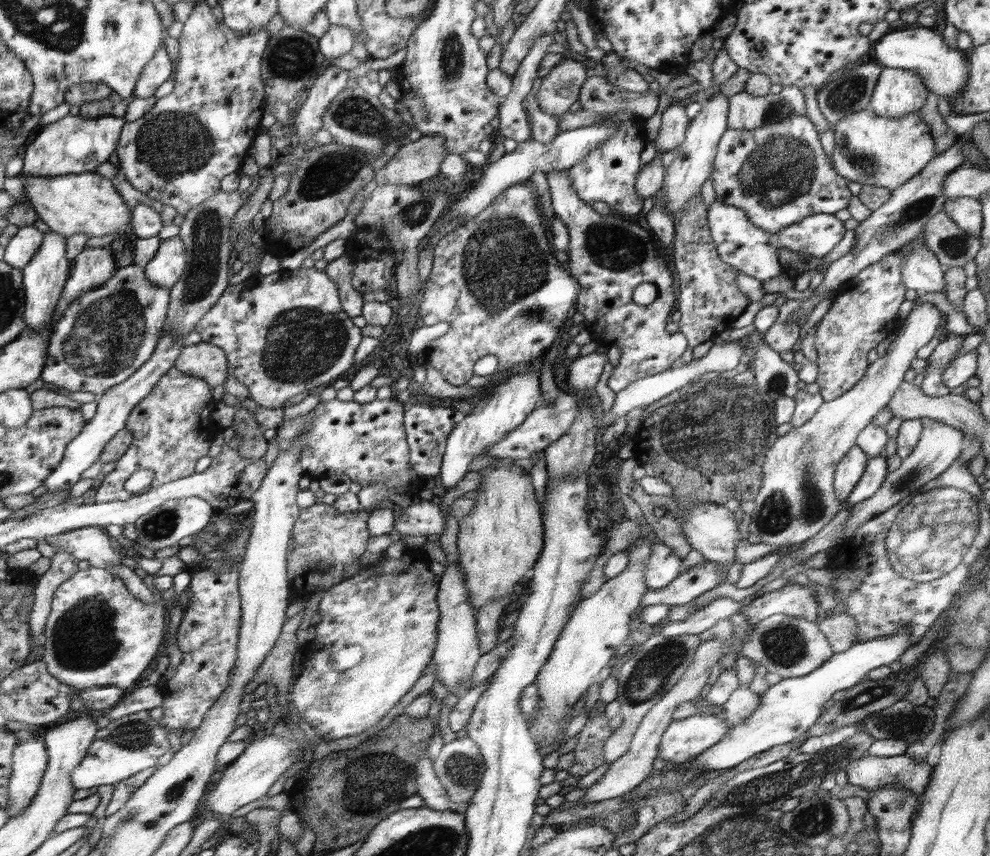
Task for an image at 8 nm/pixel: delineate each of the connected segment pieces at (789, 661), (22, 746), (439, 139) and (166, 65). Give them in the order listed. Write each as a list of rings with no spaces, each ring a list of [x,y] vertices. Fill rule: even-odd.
[[[786,614],[770,616],[756,624],[740,651],[741,656],[750,658],[756,665],[764,666],[768,672],[776,673],[782,679],[810,675],[833,654],[829,640],[819,629],[819,624]]]
[[[34,733],[34,738],[19,744],[15,751],[15,768],[11,779],[10,808],[7,809],[11,818],[21,814],[33,802],[41,788],[48,763],[49,752],[42,734]]]
[[[422,134],[416,141],[402,145],[394,156],[378,171],[376,182],[382,184],[406,184],[418,186],[422,180],[440,172],[442,159],[450,153],[446,138],[440,134]]]
[[[162,45],[154,58],[149,62],[145,70],[141,72],[137,86],[134,88],[134,96],[148,98],[154,96],[154,92],[172,76],[174,64],[166,51],[166,45]]]

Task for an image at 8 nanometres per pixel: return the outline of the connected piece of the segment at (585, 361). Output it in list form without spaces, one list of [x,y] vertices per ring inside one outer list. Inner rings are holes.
[[[596,351],[585,356],[579,355],[569,366],[568,385],[576,390],[592,390],[600,380],[607,362],[609,362],[608,356]]]

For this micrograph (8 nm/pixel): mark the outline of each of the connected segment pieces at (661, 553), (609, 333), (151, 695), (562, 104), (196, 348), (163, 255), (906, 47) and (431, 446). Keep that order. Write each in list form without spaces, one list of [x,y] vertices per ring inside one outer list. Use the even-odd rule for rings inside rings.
[[[654,540],[651,548],[652,552],[644,576],[650,590],[660,590],[666,588],[674,578],[678,578],[682,559],[660,540]]]
[[[550,170],[545,174],[554,213],[568,228],[569,261],[565,266],[581,286],[576,310],[585,318],[584,329],[589,331],[592,342],[604,348],[618,345],[622,350],[608,386],[617,393],[642,377],[668,371],[680,356],[688,352],[689,340],[686,336],[666,332],[676,294],[668,262],[658,256],[651,233],[630,220],[618,218],[618,214],[613,213],[607,218],[600,216],[577,196],[570,184],[568,170]],[[642,282],[656,284],[656,300],[648,306],[638,306],[632,300],[634,288]]]
[[[157,686],[139,687],[127,692],[125,698],[115,707],[101,713],[104,717],[117,720],[128,714],[150,711],[164,704],[164,696]]]
[[[576,56],[562,59],[550,73],[542,78],[537,96],[540,109],[559,117],[566,112],[581,94],[580,88],[585,84],[586,68],[576,62]]]
[[[208,342],[186,344],[176,359],[175,367],[187,375],[205,380],[213,389],[214,400],[220,401],[226,394],[224,383],[228,363],[222,348]]]
[[[174,236],[161,240],[154,258],[144,267],[145,273],[155,286],[170,289],[180,280],[186,262],[186,246],[178,236]]]
[[[915,25],[914,30],[889,30],[880,39],[874,42],[874,59],[883,67],[911,70],[922,77],[926,87],[936,96],[944,96],[952,104],[952,99],[962,91],[968,81],[968,67],[970,62],[965,52],[959,49],[946,48],[942,36],[930,27]]]
[[[407,404],[404,424],[409,448],[409,459],[416,476],[419,478],[436,477],[440,472],[448,435],[468,414],[454,408],[432,407],[425,404]]]

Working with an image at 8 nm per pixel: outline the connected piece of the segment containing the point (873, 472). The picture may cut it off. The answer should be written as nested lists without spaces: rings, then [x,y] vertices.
[[[885,454],[869,457],[865,475],[850,493],[849,498],[845,500],[847,507],[854,507],[856,504],[860,504],[860,502],[874,496],[874,493],[882,487],[887,473],[888,464],[886,463]]]

